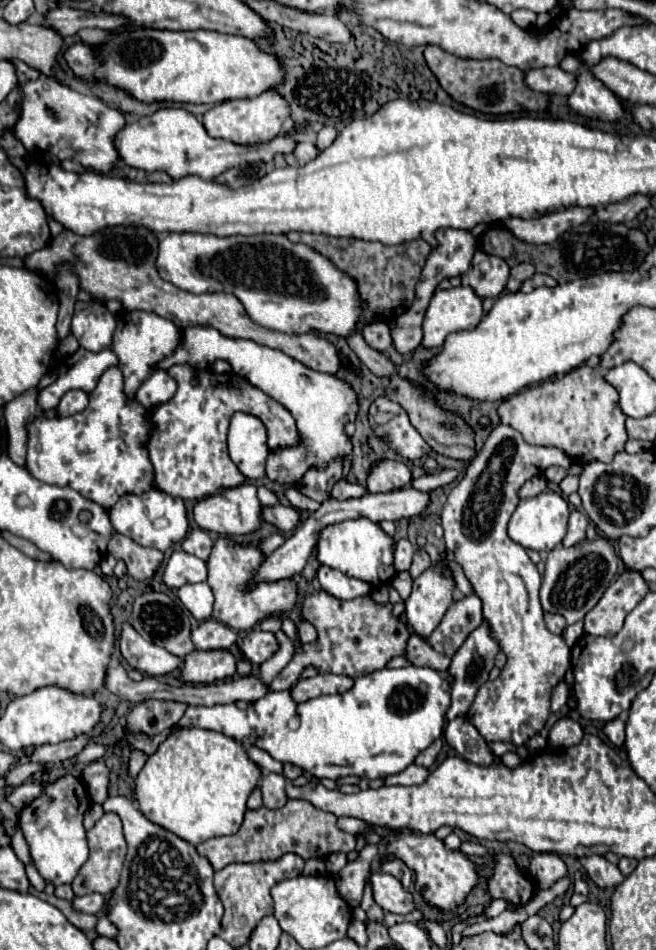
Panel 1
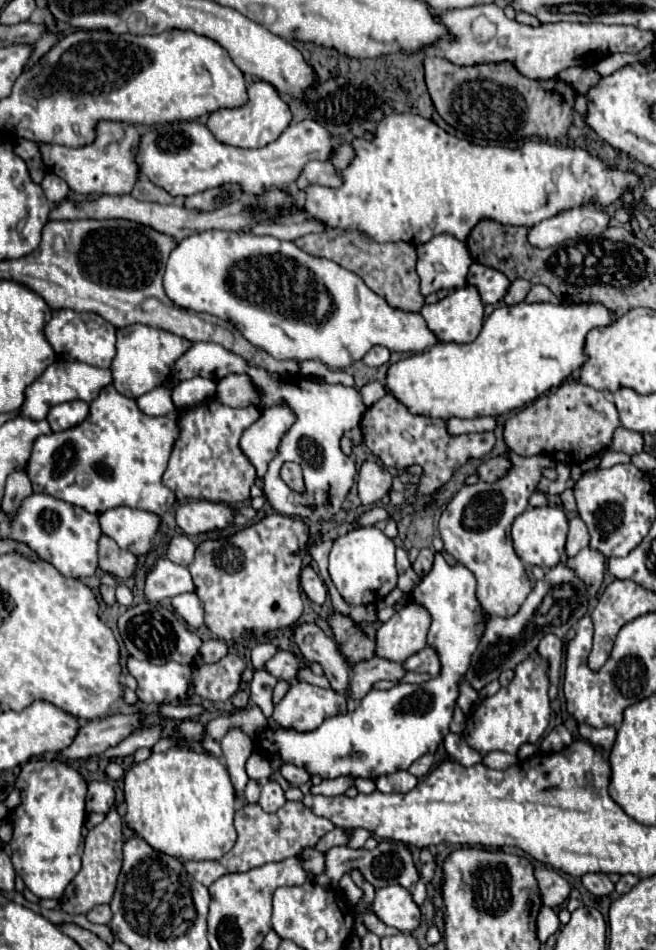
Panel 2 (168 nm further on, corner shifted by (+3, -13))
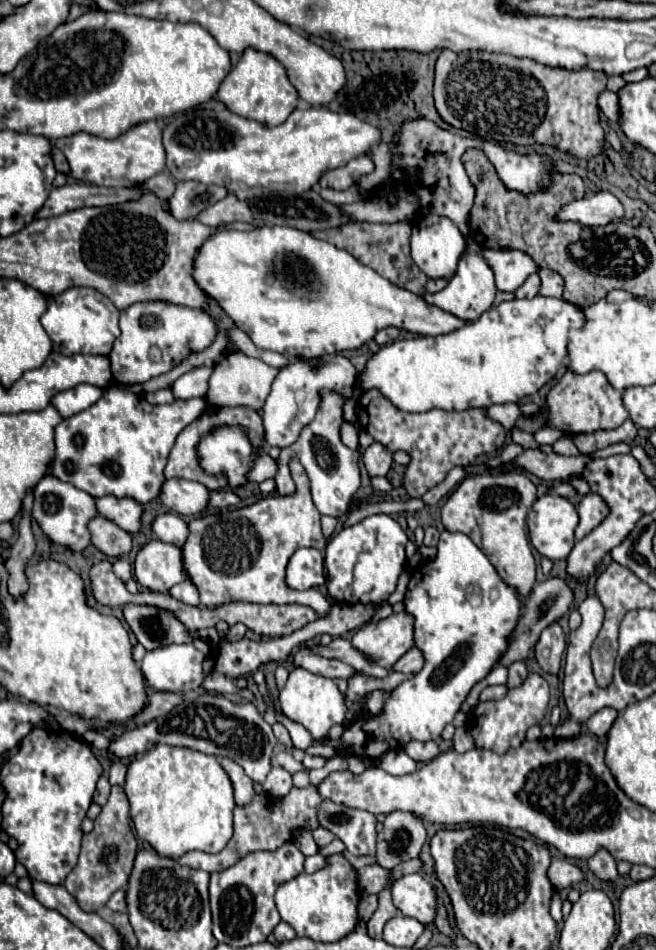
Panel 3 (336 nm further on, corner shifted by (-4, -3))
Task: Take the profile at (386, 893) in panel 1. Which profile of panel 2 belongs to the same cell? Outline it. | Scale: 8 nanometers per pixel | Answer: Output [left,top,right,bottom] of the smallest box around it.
[371,885,421,933]

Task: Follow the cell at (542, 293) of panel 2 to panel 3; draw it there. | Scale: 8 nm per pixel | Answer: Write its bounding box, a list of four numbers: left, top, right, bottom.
[540,269,564,299]

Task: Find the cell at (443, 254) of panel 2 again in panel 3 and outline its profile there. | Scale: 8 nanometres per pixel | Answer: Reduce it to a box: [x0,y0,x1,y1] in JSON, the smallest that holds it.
[412,213,466,279]

